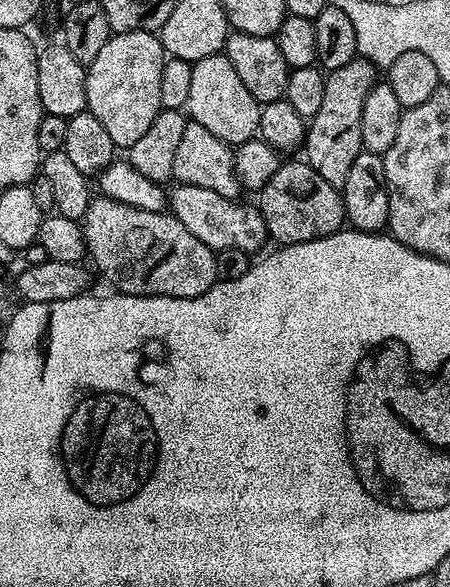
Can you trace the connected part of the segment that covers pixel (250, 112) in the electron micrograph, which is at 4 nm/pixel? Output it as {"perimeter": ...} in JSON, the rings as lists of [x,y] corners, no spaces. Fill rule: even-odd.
{"perimeter":[[[225,53],[204,56],[204,60],[193,63],[192,89],[188,92],[186,106],[193,121],[204,124],[212,136],[228,144],[246,142],[258,134],[260,103],[244,88],[236,68],[232,68],[232,60],[228,60]]]}

